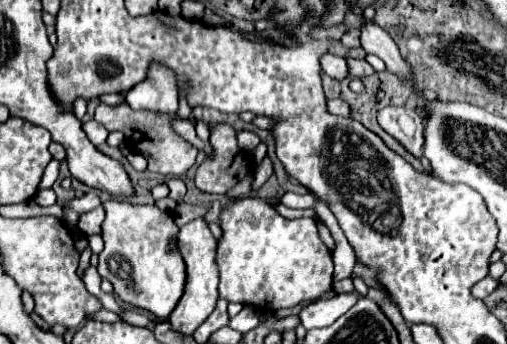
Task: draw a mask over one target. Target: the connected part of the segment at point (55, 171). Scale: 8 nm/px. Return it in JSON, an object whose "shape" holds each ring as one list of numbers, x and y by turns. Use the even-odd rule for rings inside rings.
{"shape":[[51,160,49,166,45,168,45,174,43,174,43,180,41,180,39,188,51,188,53,182,59,178,59,168,61,168,61,162,59,160]]}

